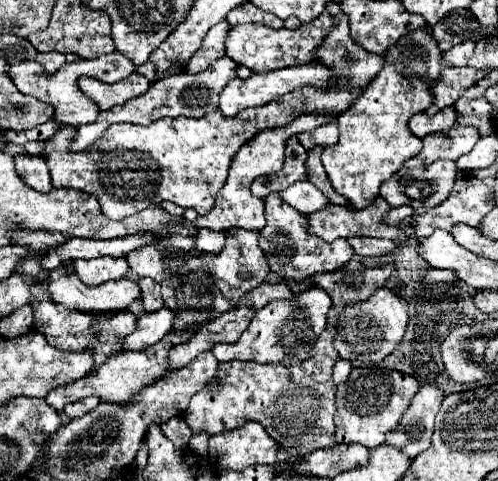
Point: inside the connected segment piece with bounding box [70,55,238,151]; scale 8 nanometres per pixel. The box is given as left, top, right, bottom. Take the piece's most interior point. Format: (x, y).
(190, 95)

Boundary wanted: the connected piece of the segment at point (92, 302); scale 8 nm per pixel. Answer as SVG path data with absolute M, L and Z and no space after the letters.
M62 267L50 271L48 291L56 303L76 311L116 311L140 301L140 287L130 279L88 287L76 275L66 275Z

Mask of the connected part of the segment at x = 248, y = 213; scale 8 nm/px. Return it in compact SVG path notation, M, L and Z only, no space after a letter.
M302 115L302 117L294 119L292 123L288 123L284 127L266 129L266 131L258 133L250 143L242 145L242 149L236 153L236 157L234 157L234 161L230 165L230 173L228 173L226 185L216 195L214 209L208 215L198 217L194 221L194 225L196 227L208 227L212 231L224 231L224 229L234 229L234 227L260 231L264 227L264 223L266 223L266 219L264 219L264 201L252 195L252 191L250 191L252 181L256 177L260 177L260 175L270 175L270 173L282 169L282 163L284 163L285 159L284 143L292 135L298 135L298 133L304 133L304 131L312 131L314 127L322 125L322 123L330 121L330 119L332 119L330 115Z

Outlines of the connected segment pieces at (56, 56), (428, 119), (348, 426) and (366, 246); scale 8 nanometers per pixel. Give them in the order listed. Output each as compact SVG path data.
M52 51L52 53L38 53L36 61L44 67L46 73L54 73L54 71L58 71L66 63L66 57L62 53Z
M424 111L418 113L418 115L414 115L408 125L410 125L410 131L412 131L416 137L424 137L424 135L434 133L434 131L446 131L446 129L450 129L450 123L440 125L440 113L436 113L436 115L432 117L432 115L424 113Z
M354 367L348 381L338 385L336 391L336 443L360 443L364 447L378 447L384 435L398 427L410 399L416 395L420 383L414 375L382 367Z
M350 237L348 243L358 255L386 255L394 251L394 241L390 239L370 239L370 237Z

